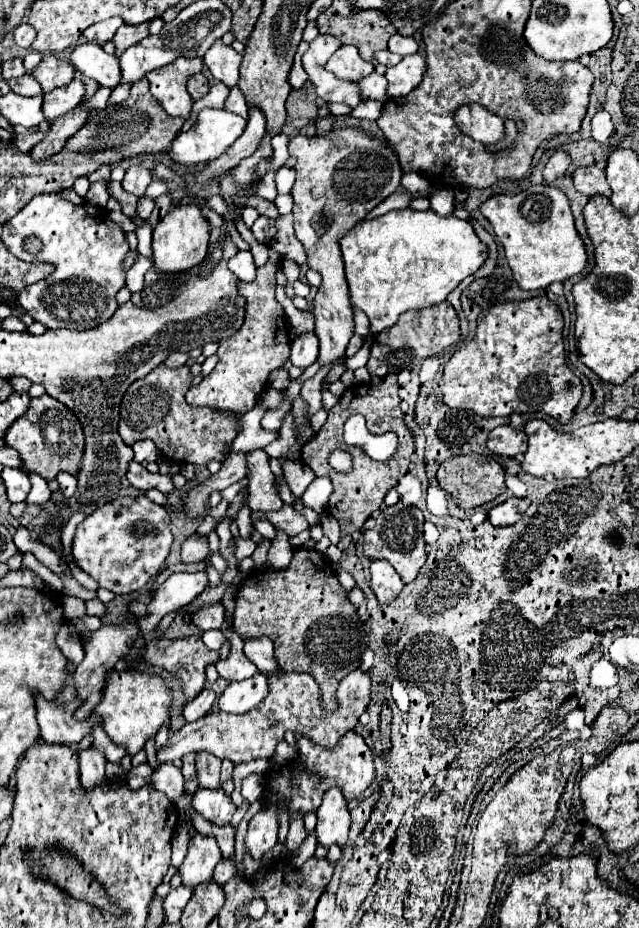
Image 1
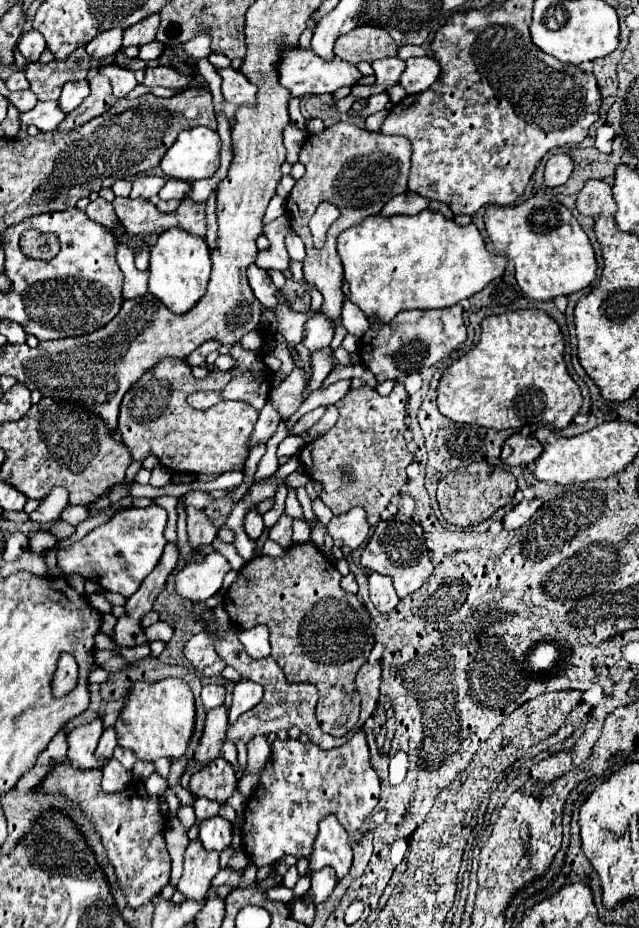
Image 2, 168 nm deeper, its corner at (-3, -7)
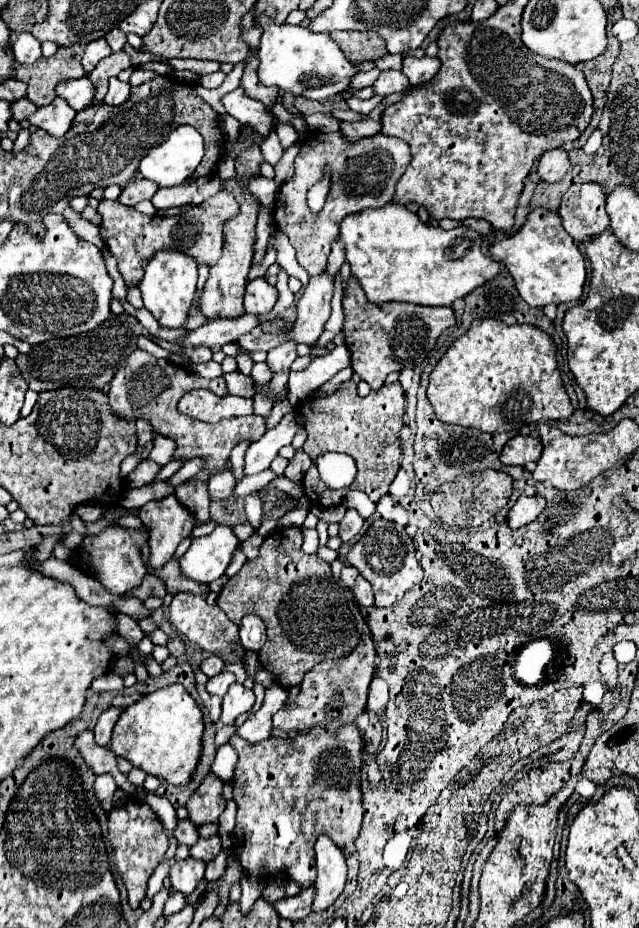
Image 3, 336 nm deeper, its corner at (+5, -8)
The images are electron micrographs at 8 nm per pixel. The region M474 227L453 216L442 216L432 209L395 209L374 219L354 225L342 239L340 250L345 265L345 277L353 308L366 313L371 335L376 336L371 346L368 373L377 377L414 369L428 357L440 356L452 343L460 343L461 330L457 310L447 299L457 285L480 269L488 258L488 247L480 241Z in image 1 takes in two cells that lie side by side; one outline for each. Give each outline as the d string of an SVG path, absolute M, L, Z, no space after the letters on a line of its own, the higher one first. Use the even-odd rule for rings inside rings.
M395 209L374 219L354 225L342 239L340 250L353 308L366 313L371 335L391 328L406 311L420 311L447 301L457 285L480 269L488 258L488 247L480 241L474 227L453 216L442 216L432 209Z
M449 301L439 305L427 307L420 311L406 311L399 317L399 321L381 331L371 346L370 359L366 365L368 373L377 377L386 377L388 374L397 374L405 369L414 369L428 357L440 356L448 351L452 343L460 343L461 330L457 310Z

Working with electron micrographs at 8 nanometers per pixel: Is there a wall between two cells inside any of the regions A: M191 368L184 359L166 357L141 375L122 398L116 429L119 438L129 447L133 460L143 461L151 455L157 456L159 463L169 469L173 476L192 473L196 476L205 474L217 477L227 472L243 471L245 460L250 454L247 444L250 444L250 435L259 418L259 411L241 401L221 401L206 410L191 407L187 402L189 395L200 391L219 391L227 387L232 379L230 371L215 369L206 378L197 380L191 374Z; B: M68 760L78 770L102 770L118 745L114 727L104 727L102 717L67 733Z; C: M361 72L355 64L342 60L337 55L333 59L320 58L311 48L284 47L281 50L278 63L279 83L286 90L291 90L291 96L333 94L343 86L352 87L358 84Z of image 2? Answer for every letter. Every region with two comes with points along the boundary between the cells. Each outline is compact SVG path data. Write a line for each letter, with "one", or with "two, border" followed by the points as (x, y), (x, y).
A: one
B: two, border (104, 727), (98, 739), (95, 754), (105, 761)
C: one

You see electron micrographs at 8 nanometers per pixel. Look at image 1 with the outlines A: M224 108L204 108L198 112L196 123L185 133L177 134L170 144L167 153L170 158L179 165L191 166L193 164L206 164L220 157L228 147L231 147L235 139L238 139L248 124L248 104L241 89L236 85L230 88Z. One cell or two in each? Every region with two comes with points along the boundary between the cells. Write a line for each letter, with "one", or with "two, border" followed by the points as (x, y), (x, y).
A: two, border (223, 108), (239, 114), (246, 120)

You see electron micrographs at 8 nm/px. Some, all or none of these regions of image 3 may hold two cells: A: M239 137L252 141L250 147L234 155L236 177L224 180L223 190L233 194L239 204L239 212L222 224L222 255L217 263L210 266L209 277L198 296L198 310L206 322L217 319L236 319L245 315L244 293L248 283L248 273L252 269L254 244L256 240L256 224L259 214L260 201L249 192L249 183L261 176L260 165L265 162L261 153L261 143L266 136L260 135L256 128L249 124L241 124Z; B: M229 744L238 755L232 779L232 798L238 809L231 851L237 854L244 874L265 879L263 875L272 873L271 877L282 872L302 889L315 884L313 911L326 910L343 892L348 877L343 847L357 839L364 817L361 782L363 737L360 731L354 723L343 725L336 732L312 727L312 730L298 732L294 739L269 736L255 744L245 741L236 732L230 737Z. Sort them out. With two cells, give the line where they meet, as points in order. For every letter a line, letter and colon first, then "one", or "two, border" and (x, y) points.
A: one
B: two, border (342, 848), (324, 832), (315, 840), (313, 843), (315, 860), (314, 883)

